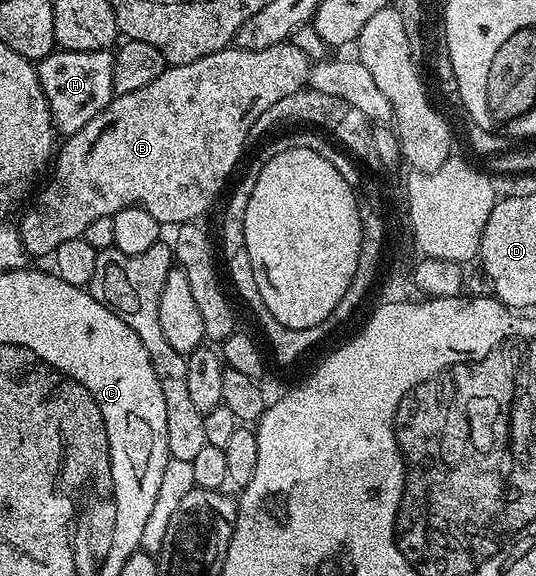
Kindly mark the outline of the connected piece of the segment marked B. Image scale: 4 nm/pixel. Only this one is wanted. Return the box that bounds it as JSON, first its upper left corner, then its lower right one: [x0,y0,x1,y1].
[18,40,313,255]

